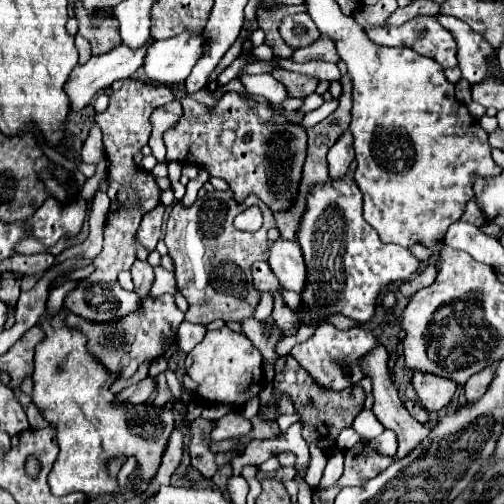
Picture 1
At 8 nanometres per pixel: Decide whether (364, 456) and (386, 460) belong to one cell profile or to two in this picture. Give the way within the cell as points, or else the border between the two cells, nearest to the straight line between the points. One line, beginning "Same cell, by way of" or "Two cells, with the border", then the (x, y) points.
Same cell, by way of (375, 459)

